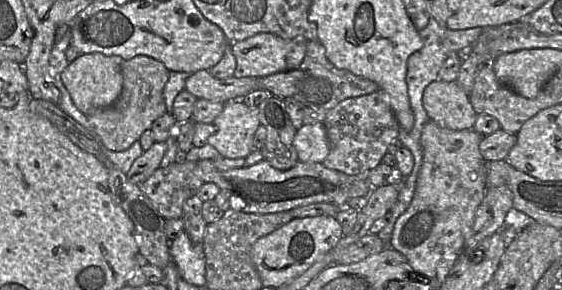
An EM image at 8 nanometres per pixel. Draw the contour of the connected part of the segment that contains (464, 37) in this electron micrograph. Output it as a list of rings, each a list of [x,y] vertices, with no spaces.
[[[430,16],[429,22],[425,28],[419,31],[419,35],[424,42],[424,46],[421,50],[411,54],[407,61],[407,74],[406,83],[409,101],[411,109],[414,113],[414,126],[411,131],[406,132],[401,129],[398,135],[398,140],[403,146],[410,149],[414,158],[414,166],[410,175],[404,177],[401,182],[401,190],[398,195],[398,200],[410,204],[416,187],[417,176],[422,165],[422,146],[420,143],[421,133],[425,124],[430,120],[428,114],[423,107],[423,93],[425,88],[431,83],[438,79],[439,71],[447,59],[447,57],[454,53],[464,53],[471,45],[479,38],[479,36],[484,31],[482,27],[475,27],[463,30],[451,30],[447,27],[443,27],[438,24],[438,22]]]

